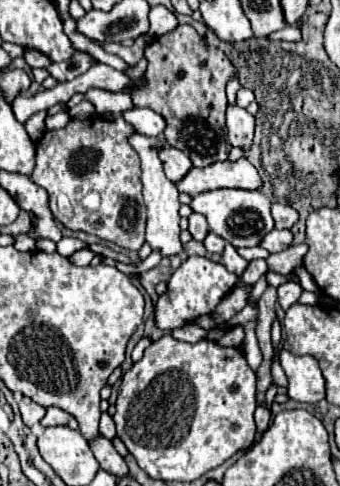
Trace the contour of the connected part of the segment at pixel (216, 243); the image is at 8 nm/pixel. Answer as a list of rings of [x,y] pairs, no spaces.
[[[209,232],[203,244],[205,244],[205,248],[207,248],[209,252],[217,252],[217,254],[221,254],[221,250],[225,248],[225,244],[227,244],[227,242],[225,242],[223,238],[219,238],[217,234],[213,234],[213,232]]]

